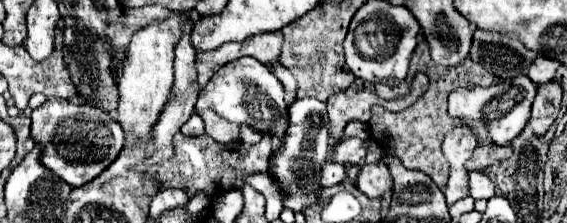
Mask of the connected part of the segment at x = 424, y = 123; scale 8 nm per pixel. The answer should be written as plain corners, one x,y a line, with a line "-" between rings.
421,40
417,44
413,58
411,58
411,66
413,66
413,74
417,74
417,72
427,74
427,78
429,78
427,92
413,106
409,106
403,112
389,112
381,106
375,106
373,116
369,120
369,132
381,148
393,148
405,168
421,170
421,172
429,174
439,188
445,188
447,176
449,176
449,164
441,152
441,142
451,128
459,126
459,120
455,120
447,114
447,98
457,88
491,86
491,84
497,84
499,78
493,76
493,82
491,82
491,72
485,70
481,64
473,62
471,58
465,58
459,66
435,64
429,56
429,46
425,40

